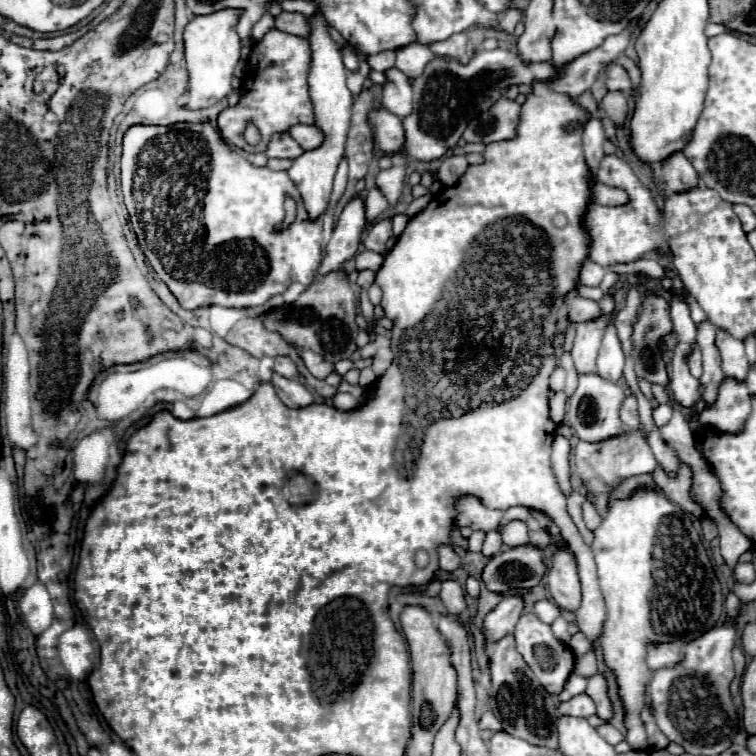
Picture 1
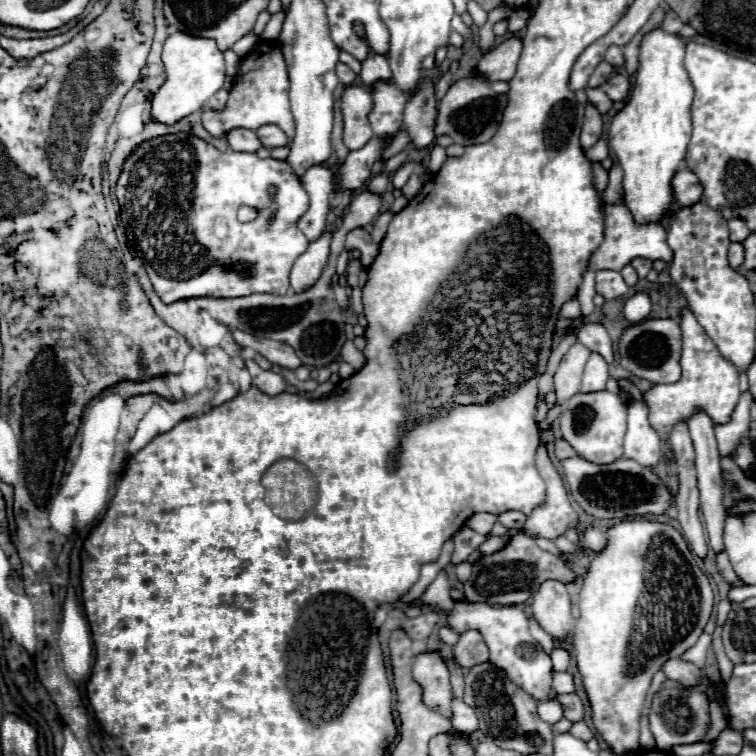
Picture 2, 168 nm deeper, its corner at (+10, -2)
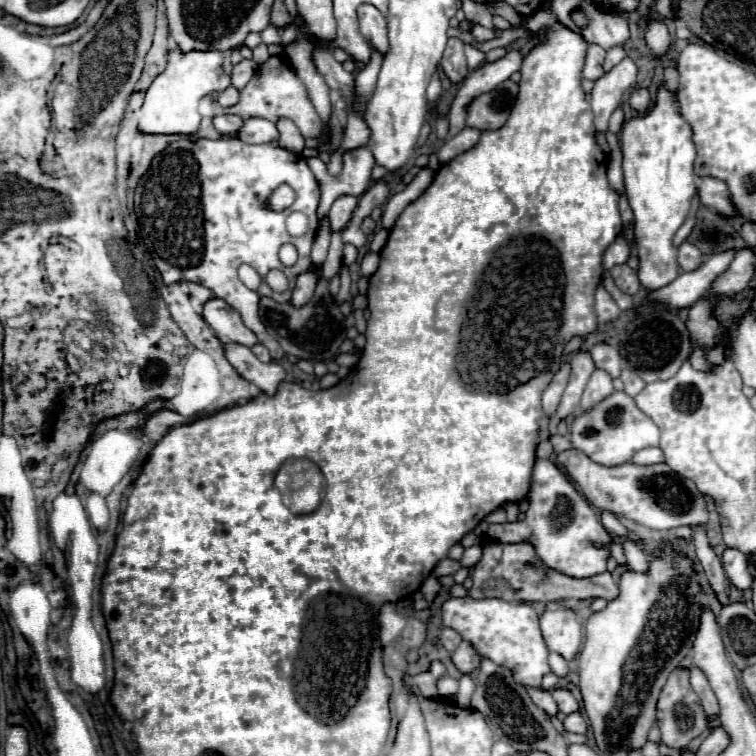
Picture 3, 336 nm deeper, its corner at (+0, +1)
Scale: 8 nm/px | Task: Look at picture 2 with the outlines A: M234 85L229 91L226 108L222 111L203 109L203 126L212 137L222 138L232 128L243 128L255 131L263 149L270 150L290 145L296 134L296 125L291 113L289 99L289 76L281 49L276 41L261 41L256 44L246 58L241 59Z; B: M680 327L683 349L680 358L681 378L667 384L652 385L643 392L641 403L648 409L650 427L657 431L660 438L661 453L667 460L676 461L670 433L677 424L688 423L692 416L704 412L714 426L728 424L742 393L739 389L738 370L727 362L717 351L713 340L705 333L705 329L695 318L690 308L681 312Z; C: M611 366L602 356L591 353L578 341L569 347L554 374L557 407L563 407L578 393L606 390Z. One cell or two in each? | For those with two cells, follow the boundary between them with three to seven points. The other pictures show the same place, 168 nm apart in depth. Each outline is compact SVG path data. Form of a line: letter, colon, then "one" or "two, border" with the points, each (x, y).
A: two, border (256, 131), (265, 123), (274, 123), (289, 141)
B: one
C: two, border (591, 353), (584, 365), (579, 386), (580, 392)

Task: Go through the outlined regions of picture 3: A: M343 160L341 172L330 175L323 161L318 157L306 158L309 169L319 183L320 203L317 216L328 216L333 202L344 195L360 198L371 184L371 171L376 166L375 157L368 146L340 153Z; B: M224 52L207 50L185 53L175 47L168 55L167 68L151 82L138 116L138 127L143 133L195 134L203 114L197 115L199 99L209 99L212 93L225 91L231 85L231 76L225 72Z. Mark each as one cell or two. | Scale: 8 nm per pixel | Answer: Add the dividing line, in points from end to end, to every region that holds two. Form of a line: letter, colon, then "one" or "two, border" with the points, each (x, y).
A: one
B: one

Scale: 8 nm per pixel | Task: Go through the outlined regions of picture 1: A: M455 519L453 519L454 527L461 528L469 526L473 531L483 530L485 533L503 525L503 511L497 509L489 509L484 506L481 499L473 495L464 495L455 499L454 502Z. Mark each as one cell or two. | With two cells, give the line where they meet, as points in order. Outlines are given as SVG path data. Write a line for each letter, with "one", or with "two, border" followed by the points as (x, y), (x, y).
A: one

